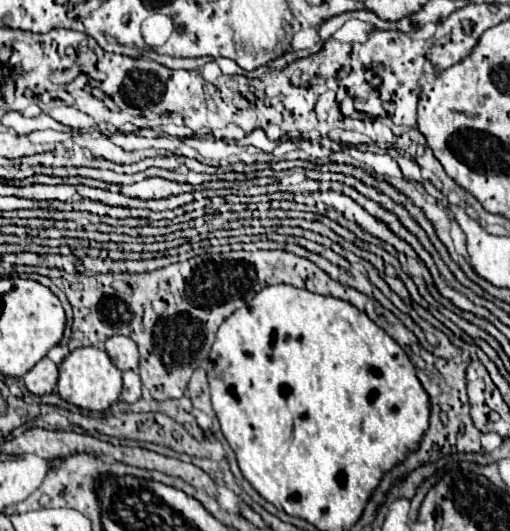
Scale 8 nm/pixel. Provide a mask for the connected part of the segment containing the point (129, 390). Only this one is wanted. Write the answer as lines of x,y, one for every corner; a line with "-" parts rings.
123,371
123,391
121,399
133,403
141,397
141,377
135,371

